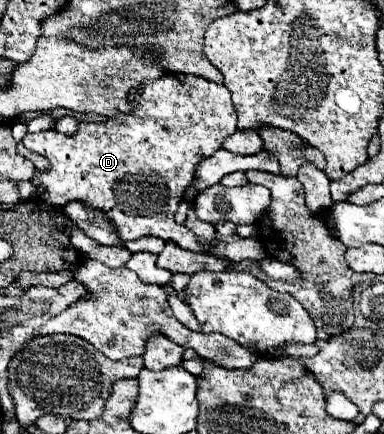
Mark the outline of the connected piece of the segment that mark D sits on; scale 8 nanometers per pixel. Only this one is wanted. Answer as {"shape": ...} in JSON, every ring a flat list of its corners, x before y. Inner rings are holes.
{"shape":[[169,74,143,84,141,90,143,92,133,100,133,114,119,114,103,124,81,122,73,136,47,130,23,138,25,148,49,160,49,168,39,174,37,196,55,207,77,200,85,204,89,212,101,210,111,220,121,242,157,236,173,240,191,252,227,256,231,262,267,258,263,244,253,238,221,240,209,250,207,244,195,240,189,228,173,220,193,180,195,166,217,152,223,140,235,132,237,116,227,88,191,74]]}

